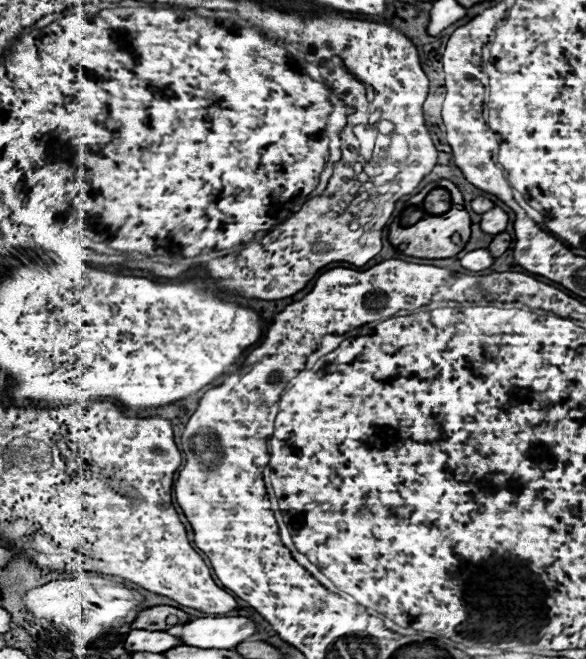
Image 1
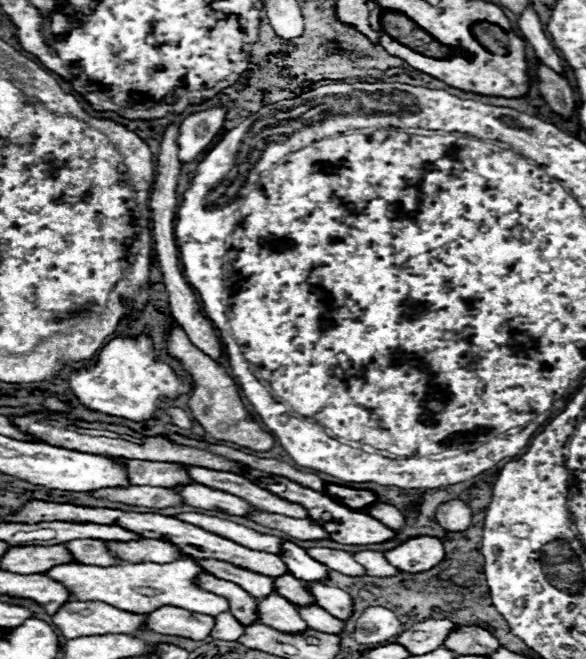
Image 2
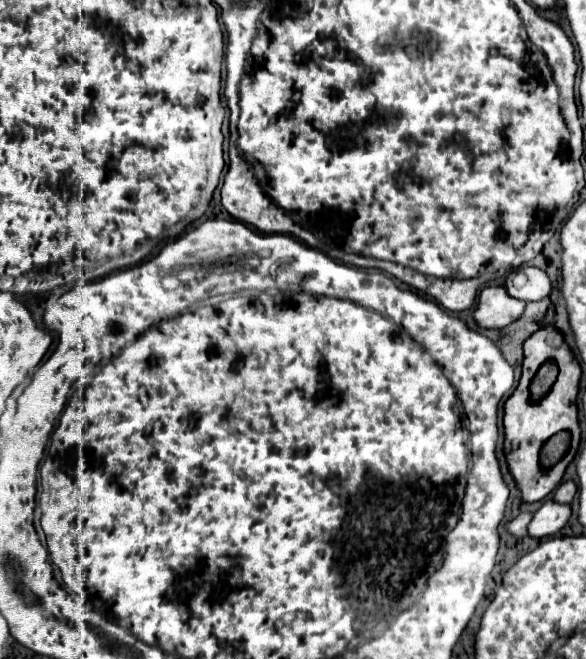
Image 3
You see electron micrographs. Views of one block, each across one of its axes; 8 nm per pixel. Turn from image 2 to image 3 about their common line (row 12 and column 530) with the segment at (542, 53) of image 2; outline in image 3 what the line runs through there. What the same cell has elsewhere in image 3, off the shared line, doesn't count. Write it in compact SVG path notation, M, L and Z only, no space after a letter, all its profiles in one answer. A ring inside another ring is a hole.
M548 500L542 504L542 508L534 514L532 522L528 524L528 536L532 538L554 536L558 530L566 526L568 518L570 518L570 506Z

